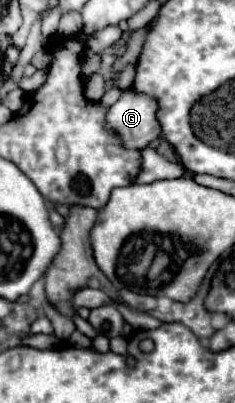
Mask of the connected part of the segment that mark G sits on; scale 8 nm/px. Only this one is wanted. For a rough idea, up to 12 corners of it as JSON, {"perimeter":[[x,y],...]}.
{"perimeter":[[128,89],[104,127],[126,149],[160,135],[154,99]]}

